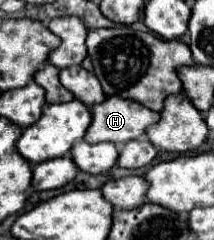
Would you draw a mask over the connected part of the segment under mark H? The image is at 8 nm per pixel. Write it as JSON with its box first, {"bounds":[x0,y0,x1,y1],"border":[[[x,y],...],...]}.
{"bounds":[85,96,159,144],"border":[[[117,96],[105,98],[105,102],[91,106],[93,124],[85,134],[89,144],[113,142],[125,144],[145,134],[145,128],[159,120],[159,112],[141,106],[135,100],[125,100]]]}

